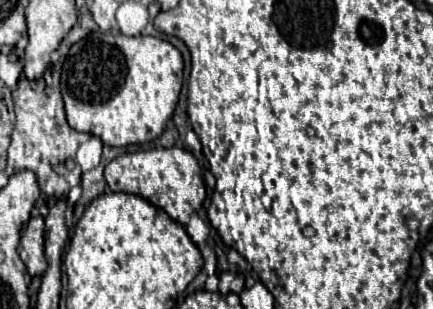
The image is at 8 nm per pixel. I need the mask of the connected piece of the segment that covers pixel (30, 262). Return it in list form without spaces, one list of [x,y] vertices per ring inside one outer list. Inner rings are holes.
[[[31,217],[19,243],[19,255],[29,271],[29,275],[43,275],[47,269],[47,261],[43,255],[43,233],[45,223],[43,217]]]

